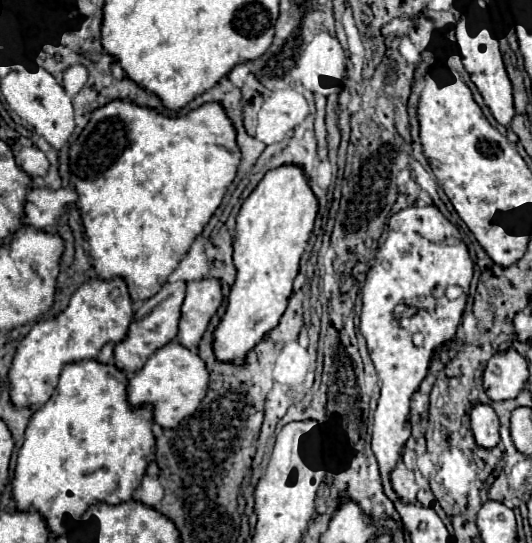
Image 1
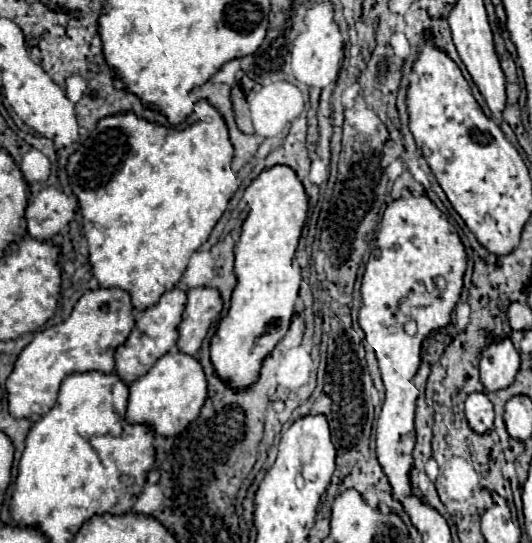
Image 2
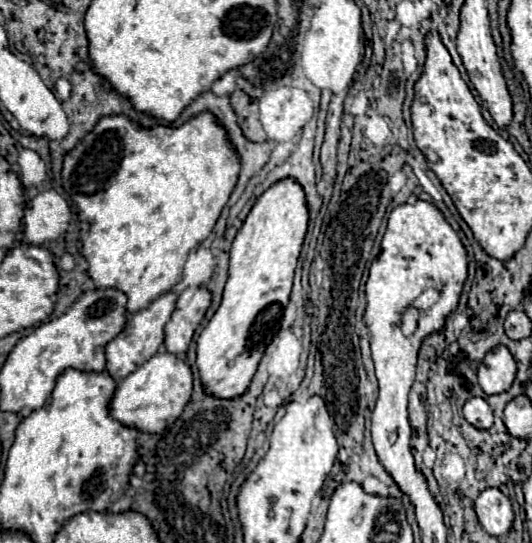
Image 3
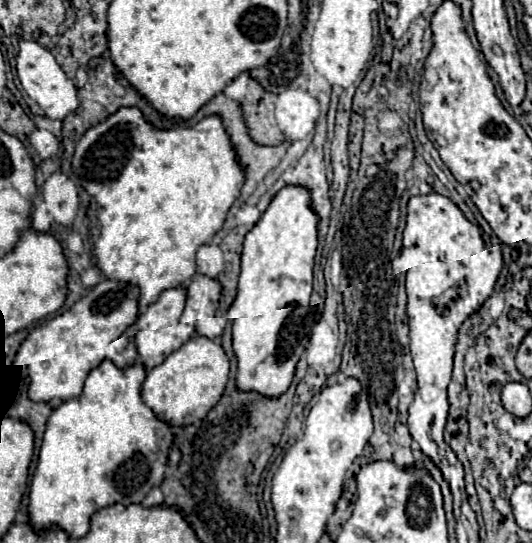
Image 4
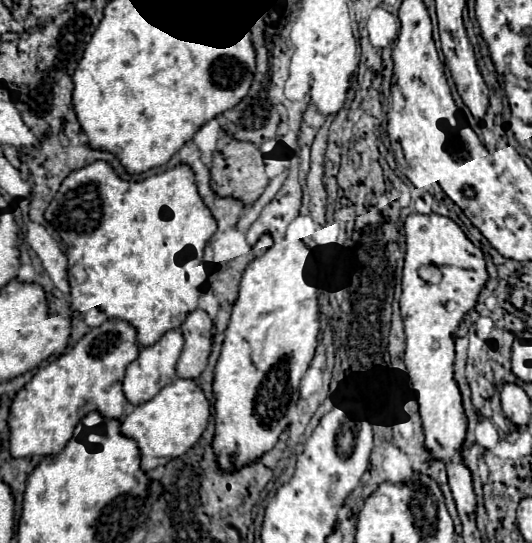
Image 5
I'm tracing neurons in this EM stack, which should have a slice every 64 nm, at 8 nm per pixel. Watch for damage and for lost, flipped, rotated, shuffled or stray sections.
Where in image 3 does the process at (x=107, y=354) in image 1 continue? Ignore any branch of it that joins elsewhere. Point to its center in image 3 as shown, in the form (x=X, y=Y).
(x=78, y=340)

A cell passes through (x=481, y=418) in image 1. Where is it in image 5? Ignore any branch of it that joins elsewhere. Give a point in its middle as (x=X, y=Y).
(x=517, y=406)

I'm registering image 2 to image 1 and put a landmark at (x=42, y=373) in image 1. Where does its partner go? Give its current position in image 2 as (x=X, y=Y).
(x=47, y=380)

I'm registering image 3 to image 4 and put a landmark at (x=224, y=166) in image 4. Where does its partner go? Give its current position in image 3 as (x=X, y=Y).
(x=212, y=170)

